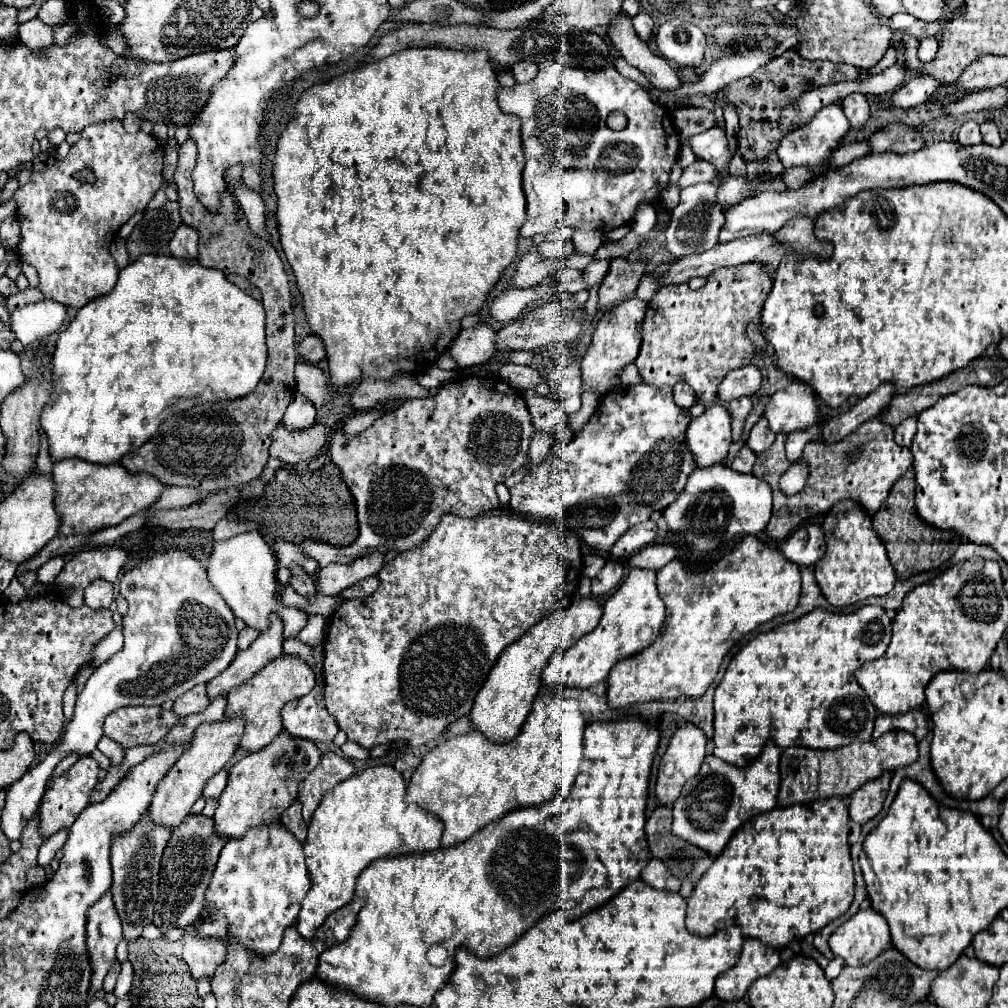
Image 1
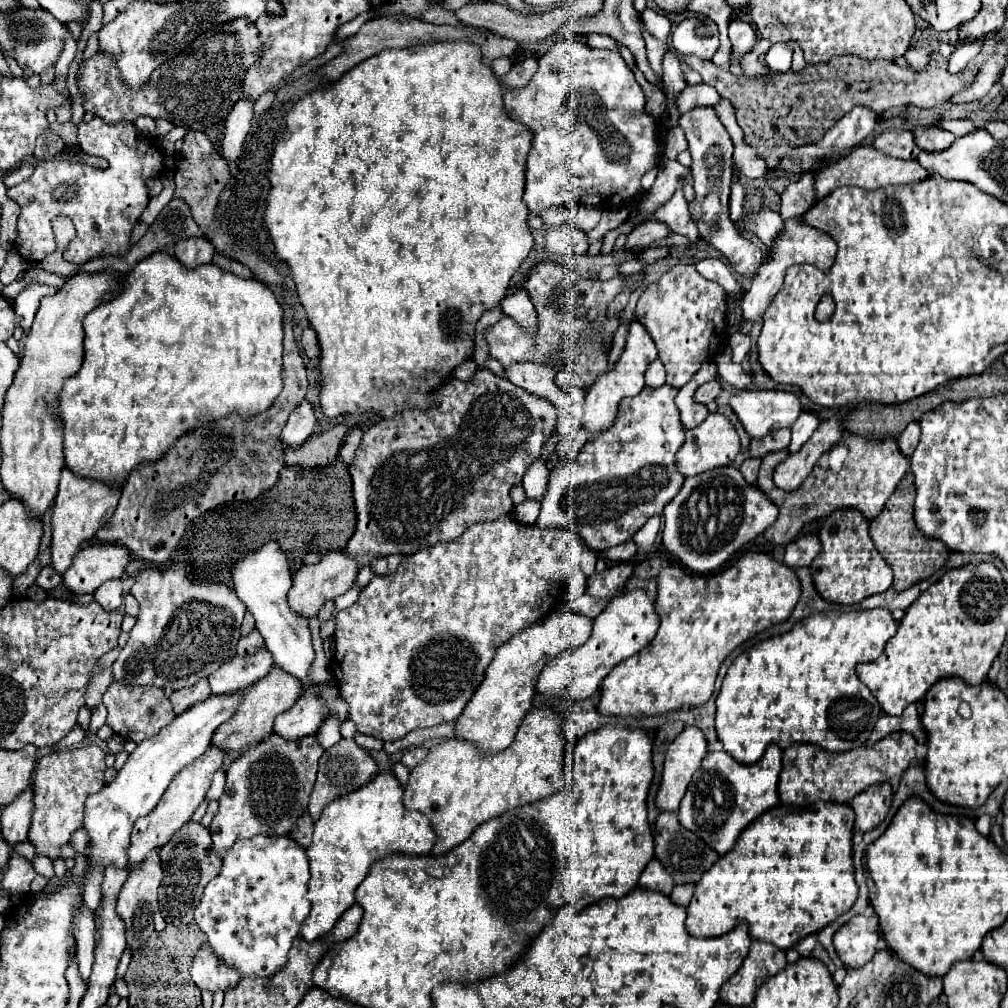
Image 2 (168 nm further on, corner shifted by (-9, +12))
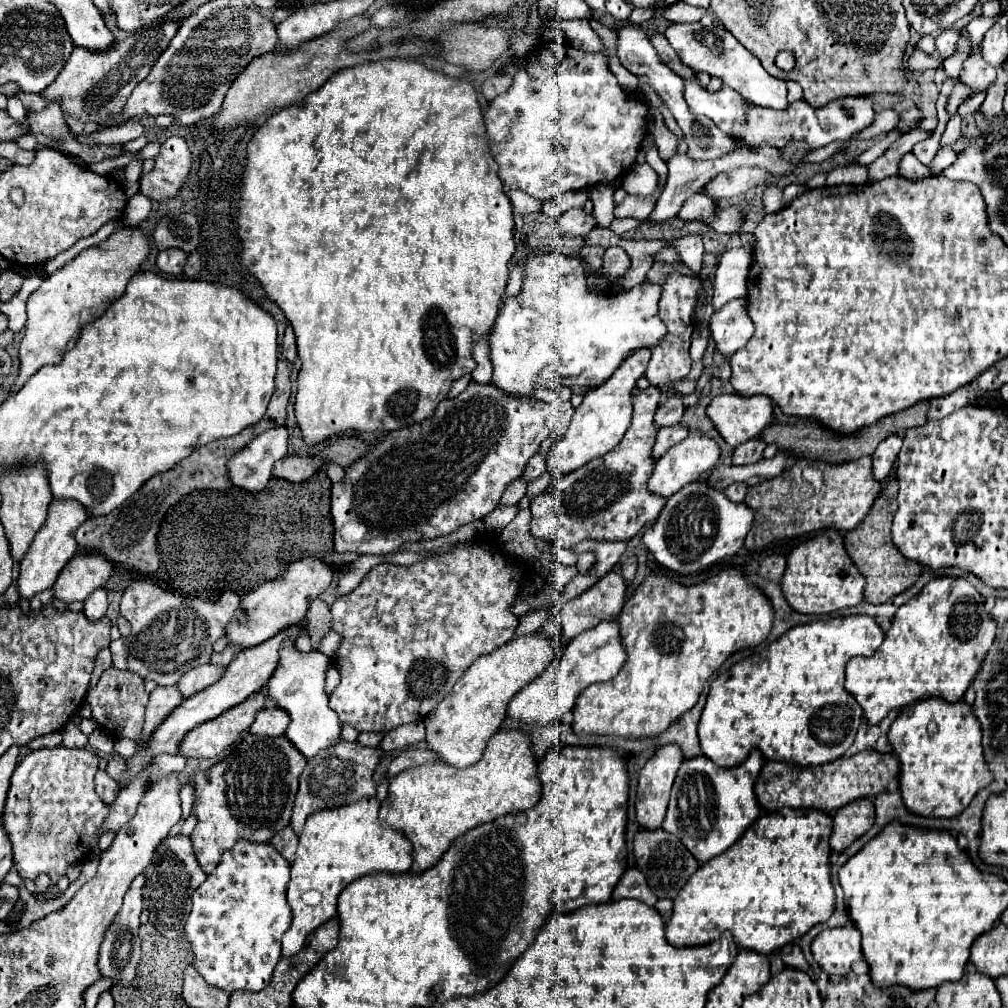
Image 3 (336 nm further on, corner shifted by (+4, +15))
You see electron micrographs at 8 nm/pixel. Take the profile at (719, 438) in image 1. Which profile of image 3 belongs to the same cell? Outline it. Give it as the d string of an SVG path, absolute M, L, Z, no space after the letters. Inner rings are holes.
M699 429L697 431L691 431L683 441L675 443L673 447L669 447L667 453L661 459L657 459L655 469L653 469L653 475L649 479L651 491L653 493L659 493L663 497L669 497L671 493L679 491L685 483L699 479L705 471L709 471L711 467L715 467L715 463L719 461L719 455L721 455L721 449L719 449L719 445L711 437L707 437Z

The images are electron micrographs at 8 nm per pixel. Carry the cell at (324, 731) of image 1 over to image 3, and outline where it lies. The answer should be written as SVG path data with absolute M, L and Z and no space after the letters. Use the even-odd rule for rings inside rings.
M273 707L273 709L261 709L251 725L251 733L265 735L265 737L281 737L285 735L291 719L285 709Z

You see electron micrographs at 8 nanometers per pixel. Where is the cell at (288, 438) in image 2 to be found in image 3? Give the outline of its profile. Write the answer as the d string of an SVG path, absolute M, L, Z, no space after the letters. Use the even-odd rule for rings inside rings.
M285 425L271 427L257 435L241 453L229 461L229 477L233 485L247 491L265 489L277 459L287 455L289 429Z

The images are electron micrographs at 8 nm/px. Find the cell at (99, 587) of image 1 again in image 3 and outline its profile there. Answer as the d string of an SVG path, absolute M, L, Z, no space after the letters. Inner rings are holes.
M103 587L95 589L87 599L85 599L85 609L83 613L91 619L91 621L97 621L101 619L105 613L107 613L107 607L109 607L109 601L107 601L107 591Z

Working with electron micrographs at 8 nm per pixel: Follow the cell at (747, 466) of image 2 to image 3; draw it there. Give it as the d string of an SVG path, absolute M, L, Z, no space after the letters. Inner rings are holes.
M733 483L733 485L727 487L725 493L727 493L727 497L729 497L731 501L739 503L739 501L743 501L743 497L745 497L745 493L747 493L747 485L743 485L743 483Z

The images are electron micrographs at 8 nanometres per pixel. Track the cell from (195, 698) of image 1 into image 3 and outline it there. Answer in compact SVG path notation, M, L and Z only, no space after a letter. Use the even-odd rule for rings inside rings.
M155 687L151 691L147 711L145 711L145 725L139 743L143 745L149 739L149 733L155 731L155 727L183 701L183 695L177 687Z

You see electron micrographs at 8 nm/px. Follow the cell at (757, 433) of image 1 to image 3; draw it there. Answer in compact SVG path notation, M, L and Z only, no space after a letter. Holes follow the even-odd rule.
M751 439L751 441L745 441L741 445L735 447L735 453L733 453L733 463L735 465L747 465L747 463L755 463L763 457L763 449L767 447L767 443L763 439Z

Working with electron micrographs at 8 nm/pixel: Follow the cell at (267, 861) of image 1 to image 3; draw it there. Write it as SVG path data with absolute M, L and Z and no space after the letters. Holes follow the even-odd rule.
M237 841L233 849L225 851L219 865L211 875L195 889L193 907L185 923L187 939L193 947L193 965L207 977L207 983L225 989L227 993L235 989L261 991L269 985L273 969L281 959L281 937L291 927L291 907L287 905L285 889L289 883L289 863L279 851L269 843Z

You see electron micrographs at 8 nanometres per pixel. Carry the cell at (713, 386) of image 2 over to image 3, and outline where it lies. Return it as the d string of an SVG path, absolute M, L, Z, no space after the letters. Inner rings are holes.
M673 393L667 401L663 401L655 413L655 421L659 427L663 425L673 425L675 421L679 421L685 413L685 405L681 403L681 395Z

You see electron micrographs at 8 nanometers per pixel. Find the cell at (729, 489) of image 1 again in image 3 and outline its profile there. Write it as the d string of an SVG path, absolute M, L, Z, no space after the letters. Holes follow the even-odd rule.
M705 479L691 481L667 499L657 521L645 531L643 545L653 553L659 565L679 575L693 575L733 557L743 547L753 521L755 513L745 503L727 501L725 493L711 487Z

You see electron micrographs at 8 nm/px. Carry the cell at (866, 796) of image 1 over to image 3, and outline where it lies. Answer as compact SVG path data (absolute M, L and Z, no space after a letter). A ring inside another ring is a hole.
M863 797L861 801L851 801L851 805L843 805L843 809L835 811L833 817L833 835L831 835L831 849L843 851L847 849L857 837L867 833L875 821L875 807L873 799Z

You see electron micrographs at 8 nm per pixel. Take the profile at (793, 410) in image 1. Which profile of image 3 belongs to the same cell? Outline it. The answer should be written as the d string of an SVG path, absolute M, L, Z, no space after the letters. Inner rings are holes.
M723 393L711 399L707 415L723 439L737 447L747 439L759 437L771 425L773 403L765 395L743 397L739 393Z

